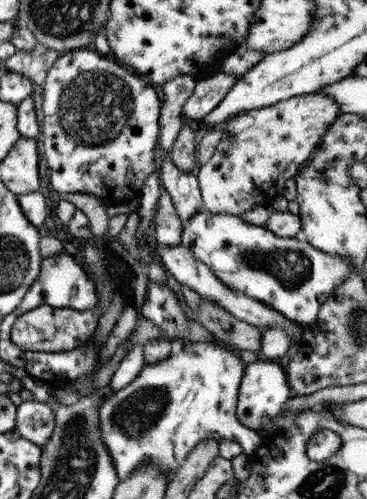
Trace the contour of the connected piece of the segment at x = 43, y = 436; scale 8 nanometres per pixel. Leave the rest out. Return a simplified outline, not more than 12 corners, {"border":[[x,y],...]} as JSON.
{"border":[[45,402],[17,406],[16,429],[39,446],[55,427]]}

